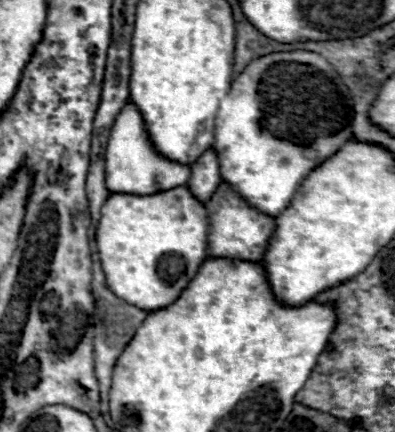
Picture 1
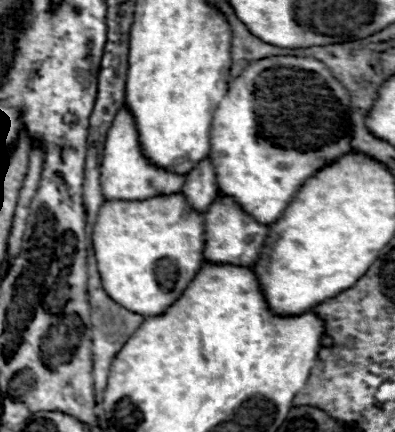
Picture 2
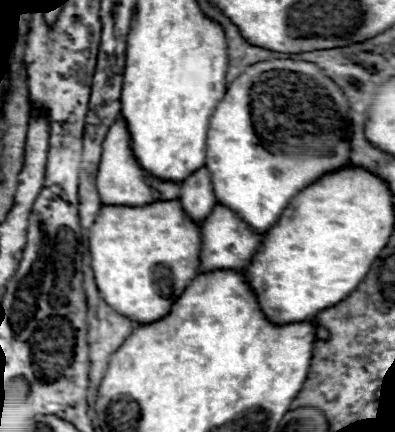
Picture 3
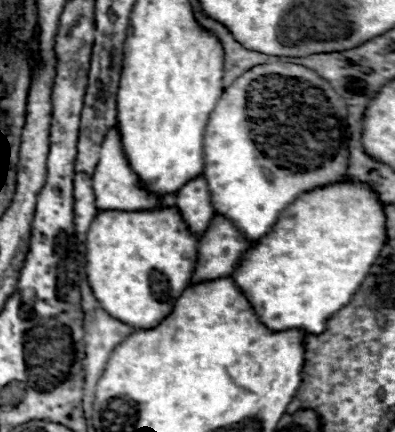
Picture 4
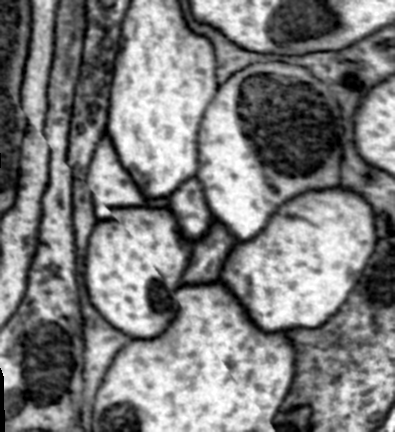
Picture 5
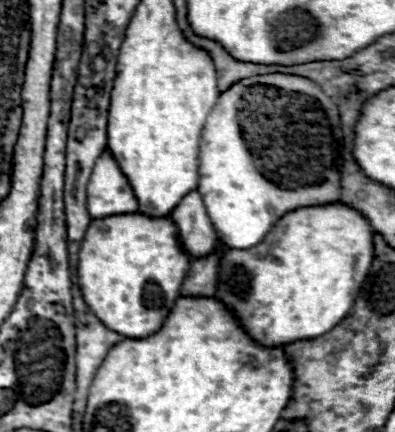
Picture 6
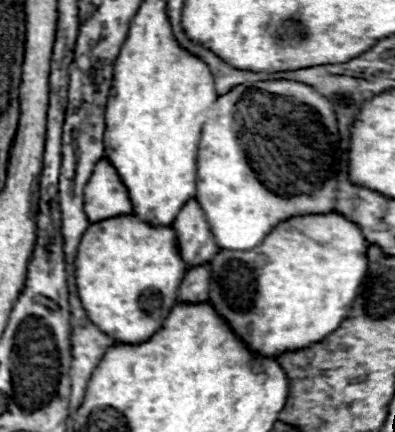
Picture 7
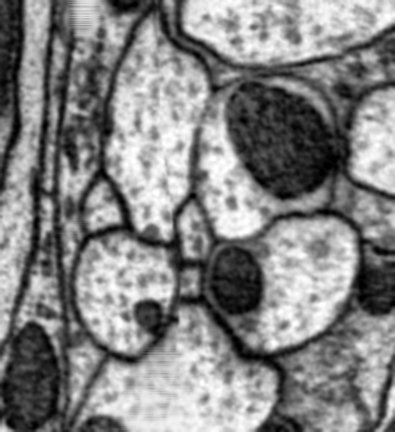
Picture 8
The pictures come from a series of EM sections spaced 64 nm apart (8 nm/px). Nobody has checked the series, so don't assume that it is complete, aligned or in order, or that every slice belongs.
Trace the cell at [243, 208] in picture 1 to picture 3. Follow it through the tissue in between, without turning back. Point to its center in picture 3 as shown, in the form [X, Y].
[229, 243]

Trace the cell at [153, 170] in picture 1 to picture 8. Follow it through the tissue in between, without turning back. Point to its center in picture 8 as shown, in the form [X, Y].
[103, 209]

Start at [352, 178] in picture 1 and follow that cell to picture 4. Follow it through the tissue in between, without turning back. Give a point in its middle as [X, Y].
[307, 267]

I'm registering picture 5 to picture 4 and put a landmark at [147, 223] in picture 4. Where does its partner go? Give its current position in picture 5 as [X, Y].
[144, 218]

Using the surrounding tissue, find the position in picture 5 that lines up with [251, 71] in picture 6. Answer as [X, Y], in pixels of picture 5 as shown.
[248, 66]

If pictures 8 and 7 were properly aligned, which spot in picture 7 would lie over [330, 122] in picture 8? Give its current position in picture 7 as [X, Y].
[330, 132]

